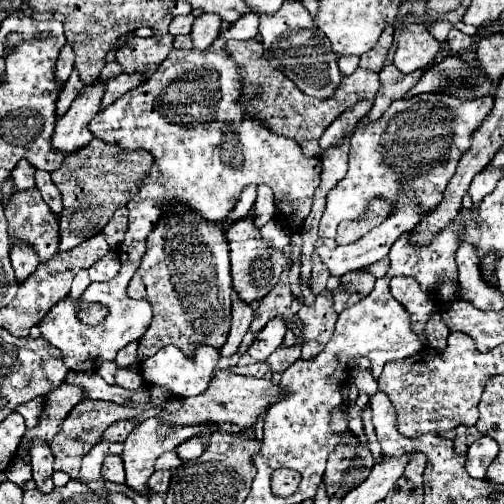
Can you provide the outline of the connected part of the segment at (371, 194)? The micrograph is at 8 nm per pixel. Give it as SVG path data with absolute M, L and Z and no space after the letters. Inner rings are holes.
M413 95L397 99L389 105L381 119L357 129L349 149L349 171L345 179L327 193L327 207L319 223L319 239L335 237L335 229L343 219L359 219L365 215L371 199L381 197L387 203L405 207L405 203L421 203L423 217L441 203L441 195L453 177L453 171L465 151L471 147L473 131L493 109L493 97L459 99L453 95Z

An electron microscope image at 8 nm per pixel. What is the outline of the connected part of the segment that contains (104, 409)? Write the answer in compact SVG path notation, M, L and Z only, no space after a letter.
M83 399L77 407L73 407L73 411L69 411L69 415L63 419L61 431L51 441L51 449L53 449L53 457L55 457L55 471L65 471L71 479L77 479L79 469L81 469L81 459L97 443L97 439L103 435L103 431L119 419L123 419L123 405L117 405L111 401Z

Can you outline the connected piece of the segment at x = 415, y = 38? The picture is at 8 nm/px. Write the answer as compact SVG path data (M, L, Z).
M409 19L401 29L403 31L399 35L395 61L393 61L395 67L401 69L403 73L411 73L415 69L433 63L441 44L429 34L423 23L415 23L413 19Z

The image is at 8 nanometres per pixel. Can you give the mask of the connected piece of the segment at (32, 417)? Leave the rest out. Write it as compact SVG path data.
M41 397L29 401L29 403L23 403L15 409L19 415L23 415L27 427L35 427L37 425L37 419L39 419L39 413L41 413Z

